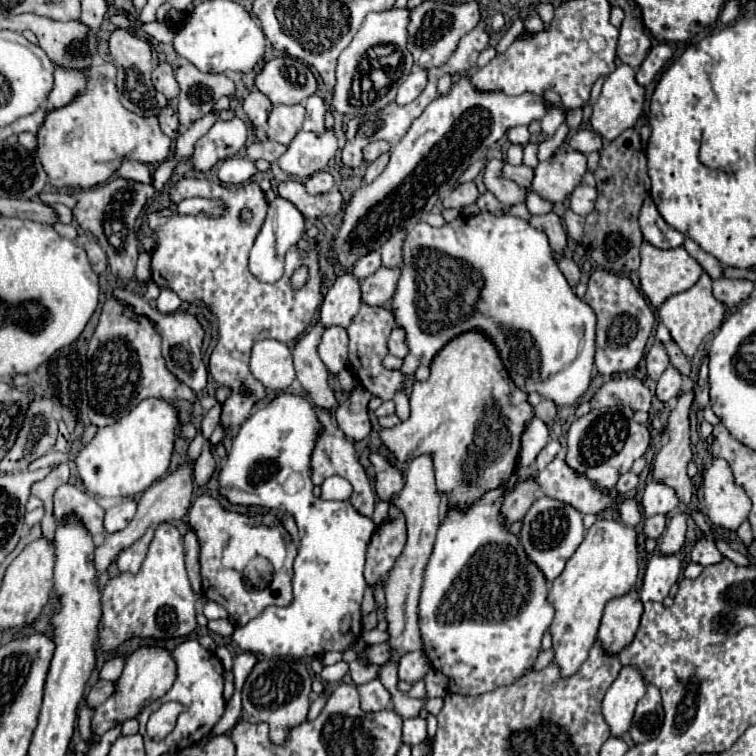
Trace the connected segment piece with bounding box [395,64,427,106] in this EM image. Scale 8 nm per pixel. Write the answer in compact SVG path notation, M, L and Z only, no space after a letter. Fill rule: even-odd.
M415 64L413 70L411 70L411 74L401 82L395 102L401 104L401 106L413 102L423 92L425 84L427 84L427 70L425 68L417 68L417 64Z

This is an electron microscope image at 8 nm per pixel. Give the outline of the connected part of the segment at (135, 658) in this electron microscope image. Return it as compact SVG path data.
M141 646L141 648L137 648L125 662L123 674L117 680L115 694L95 710L93 732L103 736L113 724L125 722L127 718L137 716L137 712L145 704L153 702L155 698L161 698L173 686L175 678L177 678L177 664L173 660L173 654L167 648L159 648L159 646Z

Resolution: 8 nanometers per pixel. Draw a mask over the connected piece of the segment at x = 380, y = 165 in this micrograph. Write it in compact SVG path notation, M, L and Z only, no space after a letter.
M383 154L383 156L379 156L375 162L371 162L371 164L367 166L367 172L365 172L363 184L371 184L371 182L373 182L373 180L385 170L387 162L389 162L389 154Z

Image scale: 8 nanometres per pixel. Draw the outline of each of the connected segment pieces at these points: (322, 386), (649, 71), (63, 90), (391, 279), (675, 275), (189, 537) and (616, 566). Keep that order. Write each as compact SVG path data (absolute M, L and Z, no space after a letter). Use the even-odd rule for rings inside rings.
M317 322L295 342L291 354L295 362L297 380L309 392L313 404L325 410L333 410L337 406L337 400L334 391L327 384L329 372L317 354L317 344L323 331L321 322Z
M669 44L653 46L651 52L647 54L645 62L641 64L639 72L637 72L637 82L643 84L643 86L647 86L663 70L663 66L671 60L671 56L673 56L673 50L671 50Z
M55 66L55 86L45 102L45 110L69 104L85 88L85 74L79 70L65 70Z
M381 266L373 276L361 282L361 298L369 306L385 306L393 298L397 288L397 280L401 276L401 268L385 268Z
M643 242L641 246L641 266L639 266L639 278L641 278L641 290L645 292L645 296L649 298L649 302L653 306L659 306L663 300L667 300L669 296L683 292L687 288L691 288L699 276L701 276L703 268L697 264L697 260L693 260L685 248L673 248L673 250L661 250L655 248L649 242Z
M193 532L185 534L185 568L193 592L201 592L201 574L199 574L199 542Z
M597 518L549 590L549 602L555 608L555 618L549 626L549 632L553 634L555 662L561 666L563 676L575 674L587 660L589 648L597 638L597 628L601 624L607 600L627 594L635 586L637 574L639 552L635 528L629 528L613 518Z

